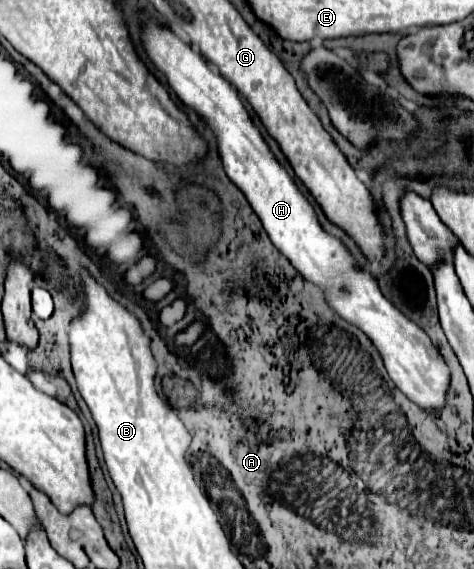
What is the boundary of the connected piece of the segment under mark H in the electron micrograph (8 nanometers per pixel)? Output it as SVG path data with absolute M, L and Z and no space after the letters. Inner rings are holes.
M145 16L143 44L155 66L165 72L167 82L179 100L191 106L215 130L225 172L261 218L271 242L291 260L305 280L325 290L329 304L339 312L339 316L361 328L373 340L383 356L389 378L411 402L433 412L445 406L451 374L443 356L431 344L429 336L379 292L377 282L363 270L355 268L347 248L321 228L313 206L297 190L293 178L275 160L259 130L251 122L237 90L221 74L213 74L197 50L149 16Z

